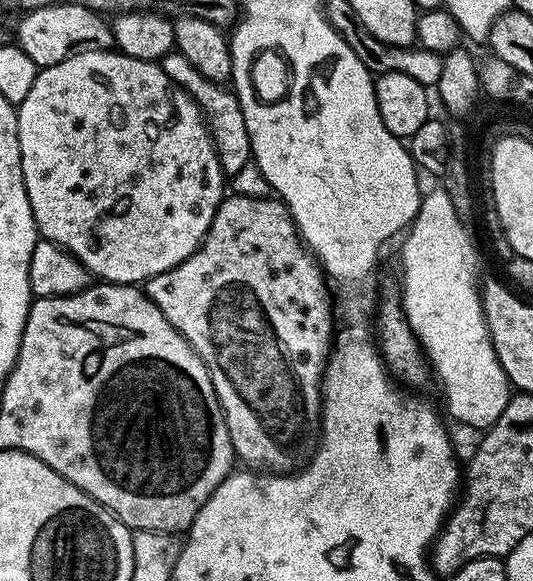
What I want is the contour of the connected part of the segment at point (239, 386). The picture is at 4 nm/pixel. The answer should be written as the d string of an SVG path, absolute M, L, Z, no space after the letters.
M235 194L225 195L214 214L214 222L210 222L210 230L204 235L198 250L194 250L194 254L190 254L190 258L186 258L178 266L150 278L146 282L146 291L154 306L158 306L162 314L166 314L170 326L174 326L174 330L181 332L186 342L190 342L190 346L208 367L216 397L220 399L224 411L226 426L230 430L235 459L245 460L248 463L245 465L249 469L263 470L269 474L287 474L297 471L311 457L318 443L324 367L328 365L328 353L331 352L334 343L334 328L332 330L334 300L330 295L329 281L320 265L316 263L316 257L305 248L300 233L296 231L296 223L292 221L292 215L288 213L284 201L268 196L246 198Z

